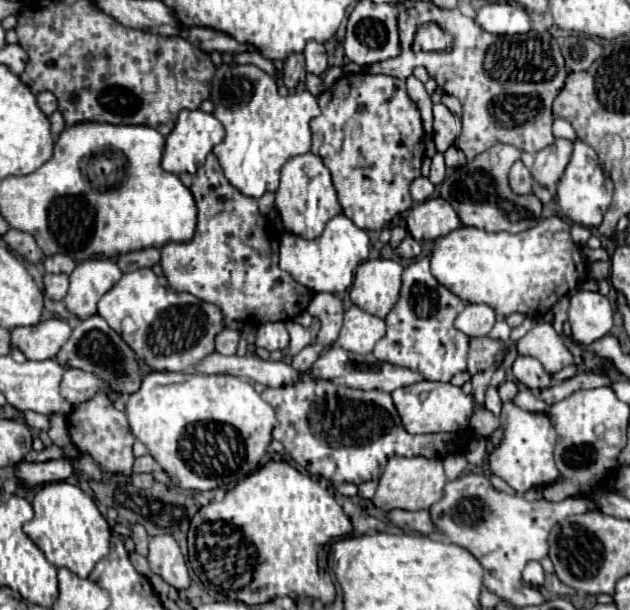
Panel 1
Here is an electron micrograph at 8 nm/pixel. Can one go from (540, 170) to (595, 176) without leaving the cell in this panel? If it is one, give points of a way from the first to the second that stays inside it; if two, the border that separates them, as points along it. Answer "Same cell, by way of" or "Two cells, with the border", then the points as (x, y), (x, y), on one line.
Two cells, with the border (554, 193), (556, 185), (558, 184), (560, 177), (562, 177), (563, 175), (564, 169), (566, 169), (568, 163), (570, 162), (573, 153), (573, 142)

